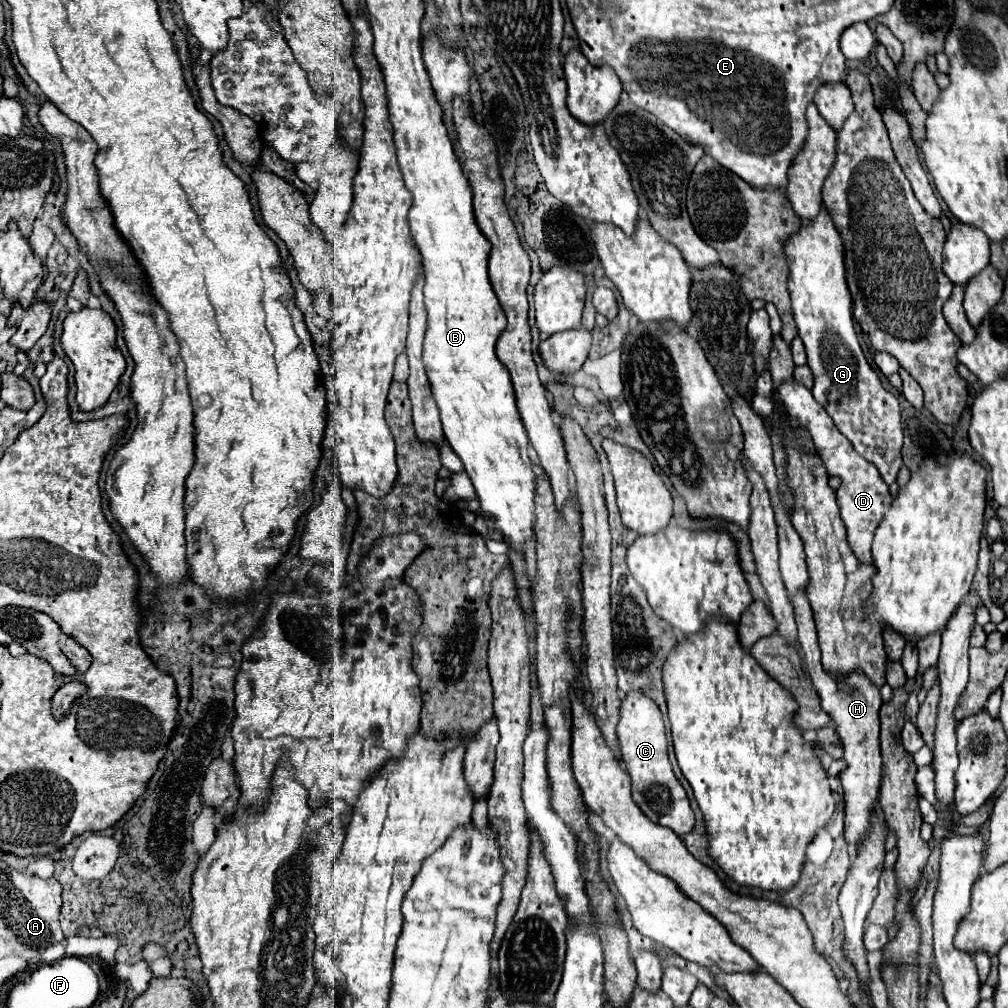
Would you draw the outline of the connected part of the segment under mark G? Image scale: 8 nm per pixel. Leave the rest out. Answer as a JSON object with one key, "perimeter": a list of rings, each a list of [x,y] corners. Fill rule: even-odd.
{"perimeter":[[[822,205],[820,213],[798,233],[784,241],[784,255],[788,261],[788,291],[792,299],[792,313],[798,333],[804,341],[808,367],[814,373],[814,399],[828,411],[838,431],[852,443],[856,453],[874,463],[882,479],[890,485],[896,481],[902,465],[902,427],[900,403],[884,389],[878,373],[866,361],[852,319],[852,297],[844,277],[844,249],[840,233],[828,209]]]}

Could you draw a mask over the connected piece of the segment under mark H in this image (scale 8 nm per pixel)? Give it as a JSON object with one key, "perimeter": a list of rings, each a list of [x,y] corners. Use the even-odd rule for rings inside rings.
{"perimeter":[[[798,591],[796,597],[790,599],[794,607],[794,617],[798,625],[798,643],[800,651],[806,661],[806,669],[810,673],[810,679],[822,699],[822,709],[832,715],[832,721],[836,725],[836,733],[840,735],[844,743],[844,759],[848,767],[840,773],[840,781],[844,787],[844,801],[846,801],[846,841],[848,843],[860,843],[866,837],[868,825],[870,825],[870,815],[876,807],[876,797],[880,791],[880,775],[882,775],[882,757],[880,757],[880,745],[878,745],[878,711],[882,705],[880,689],[864,677],[864,673],[856,671],[850,673],[850,677],[844,681],[844,685],[838,685],[828,671],[822,667],[820,659],[820,649],[818,649],[818,635],[816,627],[812,621],[812,609],[808,605],[808,597],[804,591]]]}

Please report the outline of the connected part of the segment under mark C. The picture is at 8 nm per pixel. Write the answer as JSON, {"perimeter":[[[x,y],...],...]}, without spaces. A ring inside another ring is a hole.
{"perimeter":[[[628,693],[620,707],[618,739],[622,749],[624,767],[632,779],[632,797],[648,819],[658,825],[670,827],[678,835],[688,835],[694,829],[694,813],[686,797],[684,787],[676,779],[668,761],[668,743],[664,733],[664,721],[658,705],[642,693]]]}

